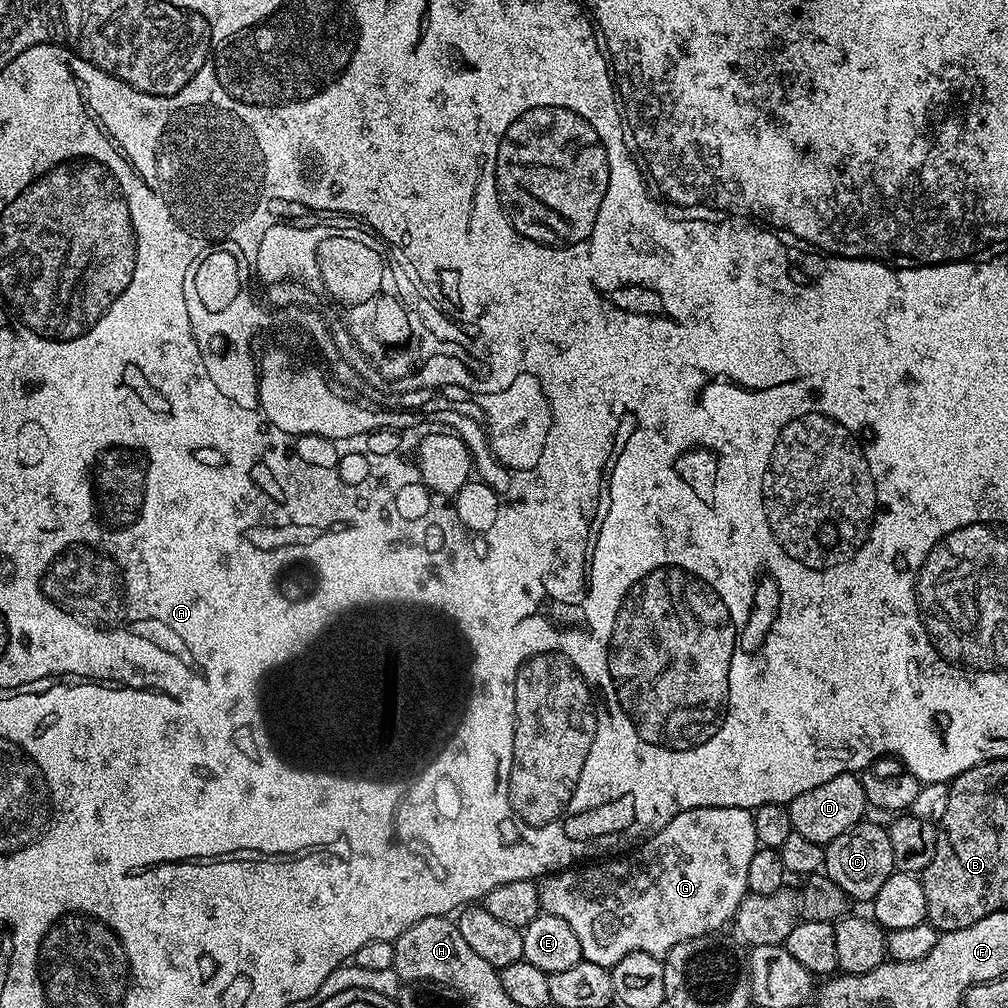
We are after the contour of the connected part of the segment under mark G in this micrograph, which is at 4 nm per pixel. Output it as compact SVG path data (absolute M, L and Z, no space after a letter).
M691 808L670 818L662 830L651 833L639 847L619 858L604 858L552 873L539 885L540 907L554 918L562 918L578 934L587 963L610 970L626 954L645 952L662 958L678 942L711 936L719 933L723 924L731 925L738 906L749 893L746 870L750 870L757 847L749 809Z

